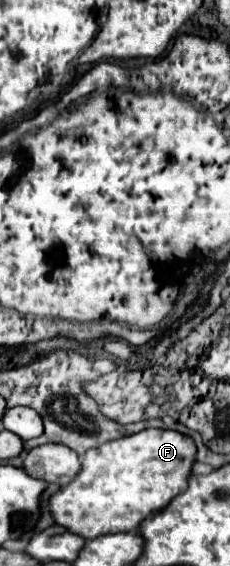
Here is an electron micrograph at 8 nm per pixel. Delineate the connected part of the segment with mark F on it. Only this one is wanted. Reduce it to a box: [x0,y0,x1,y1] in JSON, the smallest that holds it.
[51,429,197,539]

